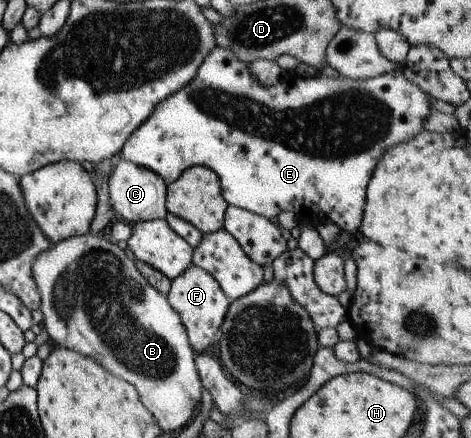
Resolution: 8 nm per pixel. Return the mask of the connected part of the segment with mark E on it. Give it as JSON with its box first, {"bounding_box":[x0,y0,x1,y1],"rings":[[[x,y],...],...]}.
{"bounding_box":[120,47,431,234],"rings":[[[214,47],[196,68],[194,77],[182,88],[162,100],[160,104],[156,104],[150,115],[128,136],[128,139],[121,145],[120,160],[129,161],[153,171],[165,181],[166,185],[178,179],[179,175],[190,166],[204,166],[218,176],[221,196],[227,205],[251,211],[271,221],[275,220],[278,213],[282,213],[282,211],[290,211],[290,213],[294,213],[296,218],[304,214],[314,214],[314,217],[318,216],[320,224],[323,223],[322,221],[329,221],[337,225],[342,232],[351,234],[358,231],[360,227],[365,204],[365,189],[378,158],[391,145],[406,141],[422,130],[423,121],[431,111],[427,95],[404,77],[399,65],[387,74],[365,80],[353,80],[340,75],[333,78],[318,72],[313,76],[300,76],[295,72],[284,72],[274,85],[267,87],[256,83],[253,76],[251,77],[248,73],[248,65],[238,61],[233,52],[226,48]]]}

